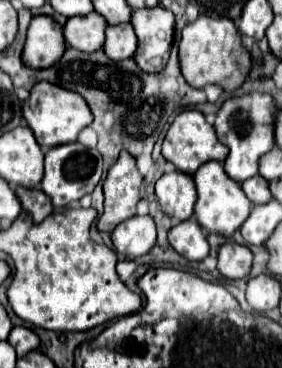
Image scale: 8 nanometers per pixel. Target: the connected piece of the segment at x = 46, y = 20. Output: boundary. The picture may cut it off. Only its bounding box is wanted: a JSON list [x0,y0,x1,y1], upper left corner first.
[22,16,64,68]

